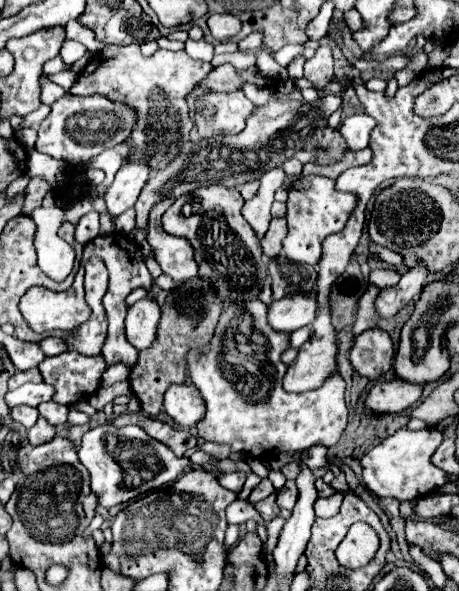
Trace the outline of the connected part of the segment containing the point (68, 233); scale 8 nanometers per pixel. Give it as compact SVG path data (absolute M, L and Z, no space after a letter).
M62 222L60 230L58 230L58 236L64 238L64 240L76 250L76 266L78 266L78 262L80 262L80 258L82 258L82 250L84 250L84 246L78 244L78 242L74 240L74 224L70 224L70 222Z

